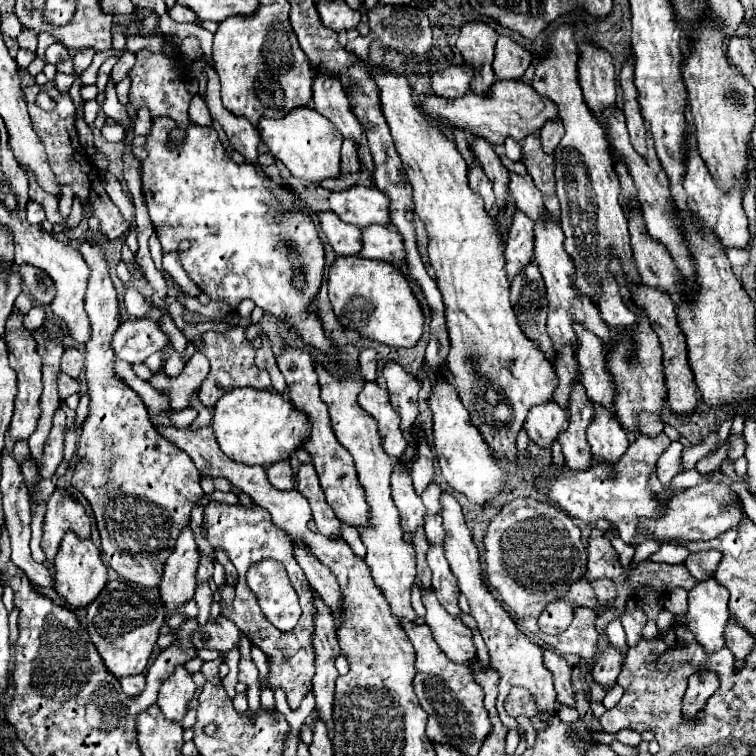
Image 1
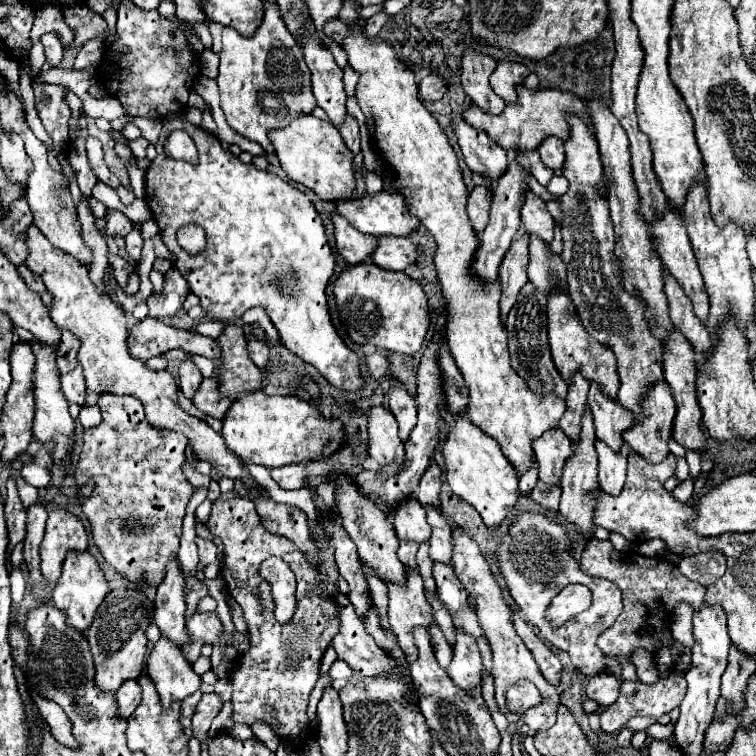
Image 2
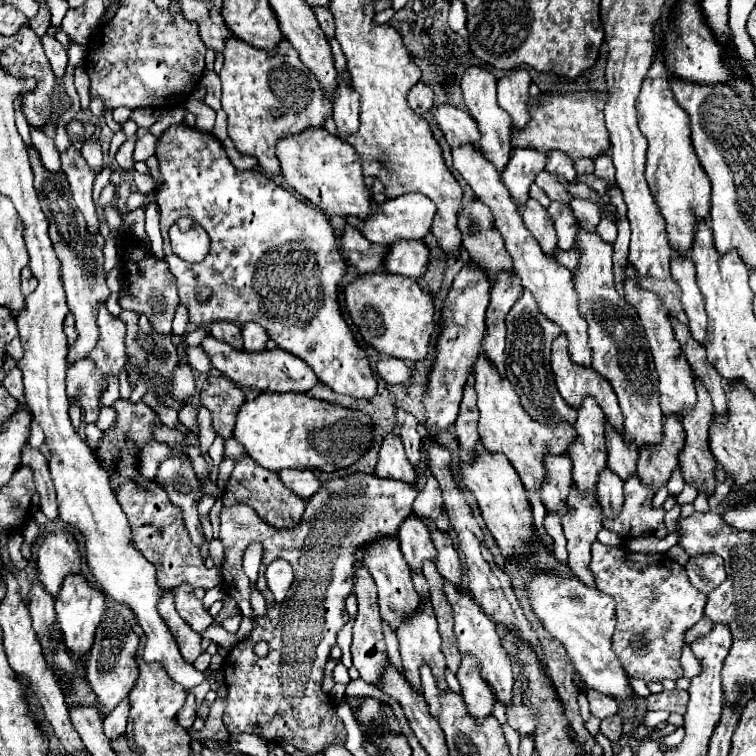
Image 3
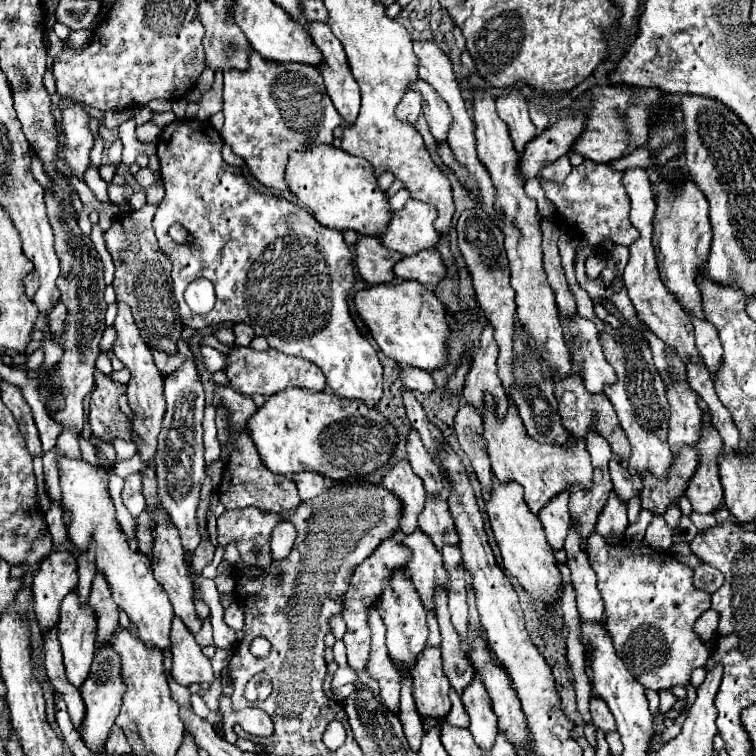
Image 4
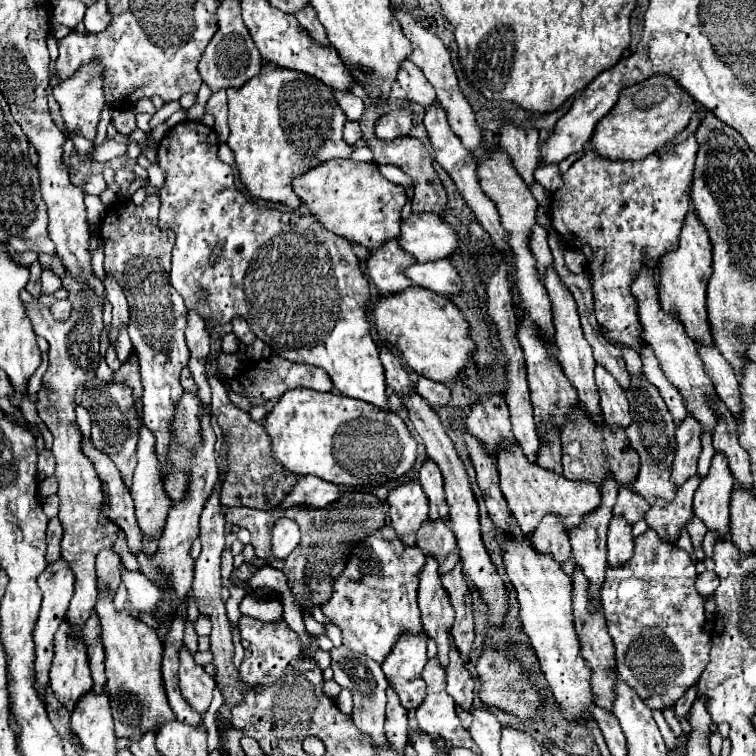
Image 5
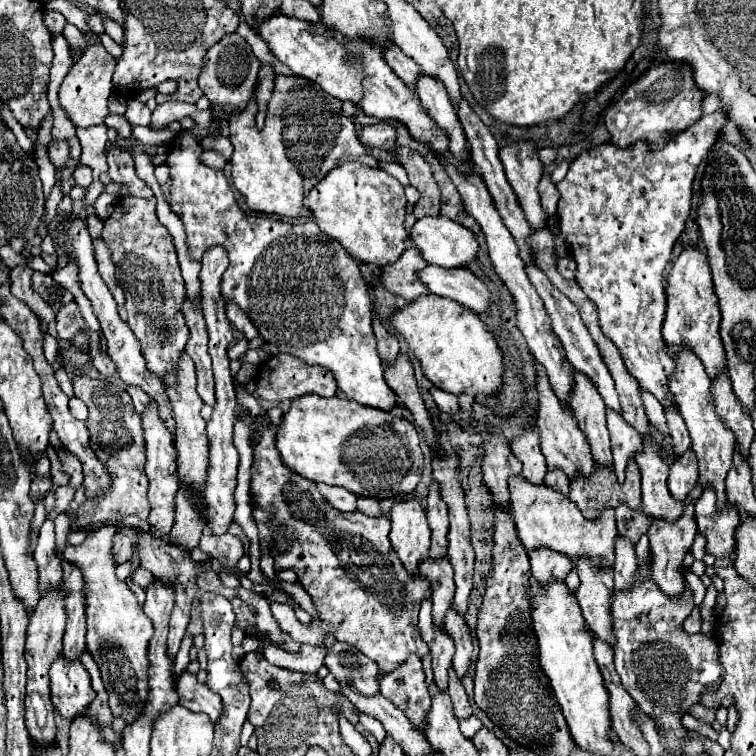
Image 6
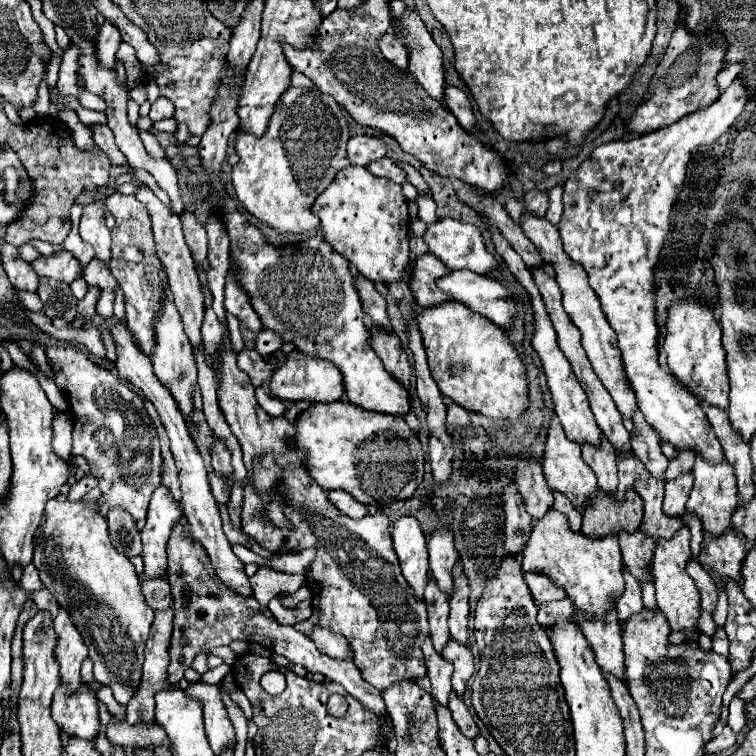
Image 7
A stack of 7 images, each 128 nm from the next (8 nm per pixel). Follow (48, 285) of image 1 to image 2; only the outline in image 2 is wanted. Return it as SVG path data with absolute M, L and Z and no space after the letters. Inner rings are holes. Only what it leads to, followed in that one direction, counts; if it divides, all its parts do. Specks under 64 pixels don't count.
M24 264L22 266L18 266L18 274L22 276L22 280L26 282L26 286L32 290L32 292L36 292L36 294L44 294L44 282L40 280L40 276L36 276L32 270L28 270Z

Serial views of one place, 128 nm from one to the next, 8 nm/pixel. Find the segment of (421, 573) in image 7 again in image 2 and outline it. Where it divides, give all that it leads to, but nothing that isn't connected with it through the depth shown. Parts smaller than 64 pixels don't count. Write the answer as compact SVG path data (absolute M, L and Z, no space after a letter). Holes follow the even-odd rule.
M372 406L368 410L368 454L380 464L386 466L390 462L404 462L404 442L398 436L396 418L390 414L386 406Z

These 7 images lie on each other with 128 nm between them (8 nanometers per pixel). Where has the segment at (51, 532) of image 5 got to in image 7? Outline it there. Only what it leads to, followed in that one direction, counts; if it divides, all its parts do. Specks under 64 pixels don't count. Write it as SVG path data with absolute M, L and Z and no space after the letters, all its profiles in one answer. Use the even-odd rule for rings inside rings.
M40 588L40 590L32 592L32 600L40 610L48 610L48 612L52 612L52 616L56 616L58 604L56 604L56 598L48 592L48 588Z

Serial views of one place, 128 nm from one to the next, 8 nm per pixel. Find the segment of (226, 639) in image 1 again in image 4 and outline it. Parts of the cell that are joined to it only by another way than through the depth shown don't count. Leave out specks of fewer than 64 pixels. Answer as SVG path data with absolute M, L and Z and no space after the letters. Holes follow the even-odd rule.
M160 508L160 512L156 514L154 554L156 554L156 564L152 562L154 576L156 576L156 580L162 584L162 588L168 592L170 604L172 604L172 608L174 608L174 614L182 618L182 622L190 628L192 634L198 634L198 630L202 628L202 620L198 618L196 608L194 608L194 600L192 600L194 584L192 584L192 580L190 580L186 562L184 562L184 548L182 548L182 544L180 544L180 536L178 536L176 526L172 524L172 520L170 520L170 516L168 516L168 512L166 512L164 508Z

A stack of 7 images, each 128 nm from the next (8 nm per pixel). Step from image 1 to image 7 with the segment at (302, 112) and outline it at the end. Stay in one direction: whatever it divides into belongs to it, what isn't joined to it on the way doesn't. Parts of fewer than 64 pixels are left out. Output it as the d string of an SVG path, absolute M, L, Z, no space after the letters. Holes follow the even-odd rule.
M364 166L340 170L332 184L316 198L312 212L320 218L324 238L346 256L354 268L374 284L388 284L402 276L410 262L408 206L400 184L374 176Z

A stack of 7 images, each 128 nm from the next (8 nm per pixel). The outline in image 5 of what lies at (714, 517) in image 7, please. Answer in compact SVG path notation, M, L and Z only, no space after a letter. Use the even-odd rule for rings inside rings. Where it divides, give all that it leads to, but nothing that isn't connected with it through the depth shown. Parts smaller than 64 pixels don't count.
M642 266L642 270L638 272L636 280L630 286L632 296L636 298L636 304L638 304L642 336L654 348L654 354L660 360L660 366L662 366L666 378L680 390L688 412L700 420L702 432L704 430L712 432L712 428L716 424L716 416L714 416L714 410L708 406L708 398L714 396L714 386L704 372L704 366L702 366L702 360L696 352L694 340L688 340L688 334L684 332L684 324L680 324L680 320L676 320L676 316L672 316L670 312L664 312L660 308L654 276L656 276L656 272L650 266Z

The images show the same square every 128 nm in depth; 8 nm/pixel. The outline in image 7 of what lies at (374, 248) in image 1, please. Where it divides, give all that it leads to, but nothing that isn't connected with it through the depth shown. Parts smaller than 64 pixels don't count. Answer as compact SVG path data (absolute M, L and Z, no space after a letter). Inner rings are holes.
M454 270L442 276L436 284L456 302L466 304L474 312L480 312L496 326L508 328L512 324L512 318L516 314L512 292L498 284L494 278L480 276L468 270Z

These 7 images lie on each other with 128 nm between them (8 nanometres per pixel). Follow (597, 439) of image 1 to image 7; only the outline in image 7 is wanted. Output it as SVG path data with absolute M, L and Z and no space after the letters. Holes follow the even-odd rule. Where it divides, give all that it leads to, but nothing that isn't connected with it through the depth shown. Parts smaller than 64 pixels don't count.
M624 568L624 592L620 594L620 600L616 600L616 612L618 612L618 620L624 622L630 614L636 614L644 608L642 604L642 594L640 594L640 584L638 580Z

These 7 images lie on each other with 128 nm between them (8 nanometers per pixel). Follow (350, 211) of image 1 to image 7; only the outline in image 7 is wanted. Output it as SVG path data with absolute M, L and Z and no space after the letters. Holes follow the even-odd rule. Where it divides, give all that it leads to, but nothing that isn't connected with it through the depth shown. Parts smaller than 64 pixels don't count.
M452 218L436 220L434 224L430 224L430 226L426 228L424 242L426 242L430 254L434 254L436 258L440 258L442 264L444 264L448 270L464 270L464 268L466 268L466 270L472 270L472 272L478 272L478 274L488 274L490 270L496 268L496 260L494 260L494 256L486 250L482 232L480 232L480 228L474 226L474 224L466 224L466 222L452 220Z

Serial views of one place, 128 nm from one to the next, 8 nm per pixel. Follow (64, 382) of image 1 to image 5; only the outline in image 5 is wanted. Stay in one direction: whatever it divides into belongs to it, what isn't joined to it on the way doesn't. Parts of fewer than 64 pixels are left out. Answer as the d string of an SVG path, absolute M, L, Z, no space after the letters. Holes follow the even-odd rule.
M110 384L88 390L82 394L82 406L88 410L92 418L92 444L116 464L116 468L122 472L124 484L130 488L132 472L136 468L136 442L138 442L138 430L134 430L136 412L134 412L132 388L128 384Z

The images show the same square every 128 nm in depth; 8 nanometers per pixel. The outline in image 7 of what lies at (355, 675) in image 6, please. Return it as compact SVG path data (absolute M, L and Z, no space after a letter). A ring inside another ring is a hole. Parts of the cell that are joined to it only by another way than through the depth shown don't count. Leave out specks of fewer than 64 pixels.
M314 630L312 640L320 652L324 652L326 656L332 656L334 660L352 660L354 658L348 638L344 638L340 634L332 634L328 630Z

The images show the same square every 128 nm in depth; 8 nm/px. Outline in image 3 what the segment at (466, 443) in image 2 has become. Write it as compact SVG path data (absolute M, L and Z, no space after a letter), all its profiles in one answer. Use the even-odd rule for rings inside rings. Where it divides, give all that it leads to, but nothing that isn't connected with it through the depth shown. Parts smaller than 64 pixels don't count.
M482 446L476 448L476 456L470 462L462 462L458 468L458 476L464 484L464 488L476 498L482 518L494 536L500 552L506 558L512 558L516 554L526 556L528 546L526 542L532 538L532 510L528 504L526 488L520 484L520 478L516 476L516 470L512 464L508 464L506 456L492 456L492 452L484 452Z

